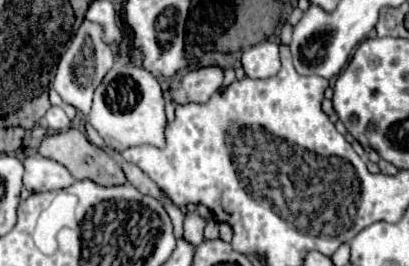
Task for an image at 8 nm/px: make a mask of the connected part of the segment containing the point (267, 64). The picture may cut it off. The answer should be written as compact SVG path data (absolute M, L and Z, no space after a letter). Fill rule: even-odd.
M265 40L243 50L241 66L249 78L271 78L279 72L279 44Z

